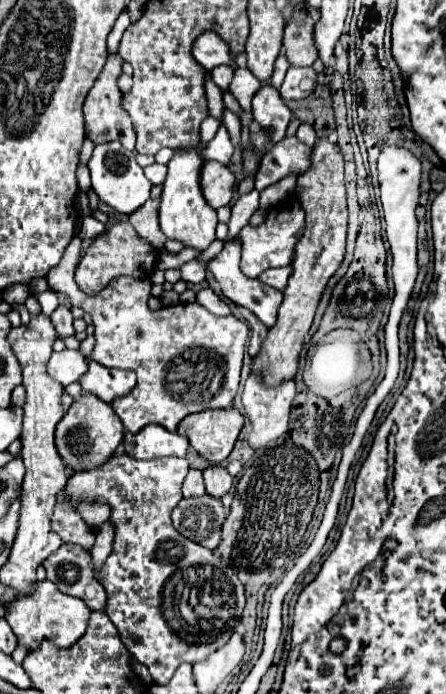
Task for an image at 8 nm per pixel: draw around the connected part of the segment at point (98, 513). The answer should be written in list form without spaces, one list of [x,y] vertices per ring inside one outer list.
[[[79,504],[77,508],[81,512],[81,516],[85,518],[85,522],[91,526],[91,528],[99,528],[103,522],[109,520],[111,516],[111,508],[103,506],[103,504]]]

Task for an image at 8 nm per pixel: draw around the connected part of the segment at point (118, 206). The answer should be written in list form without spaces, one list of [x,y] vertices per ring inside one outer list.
[[[107,142],[95,146],[93,156],[89,160],[89,170],[91,170],[91,184],[97,196],[111,208],[115,208],[119,214],[133,214],[139,206],[143,206],[149,200],[149,190],[153,184],[145,178],[143,168],[135,162],[133,152],[125,150],[119,142]]]

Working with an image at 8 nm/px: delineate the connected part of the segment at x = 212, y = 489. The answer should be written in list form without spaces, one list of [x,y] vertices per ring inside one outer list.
[[[207,466],[203,470],[203,478],[205,478],[207,494],[211,494],[215,498],[221,498],[223,494],[227,494],[233,486],[233,478],[227,472],[227,468],[223,468],[223,466]]]

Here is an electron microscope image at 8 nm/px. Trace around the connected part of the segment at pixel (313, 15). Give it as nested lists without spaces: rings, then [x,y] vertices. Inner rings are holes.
[[[299,4],[285,26],[283,52],[291,66],[311,66],[319,56],[313,40],[313,26],[319,20],[319,10],[309,4]]]

